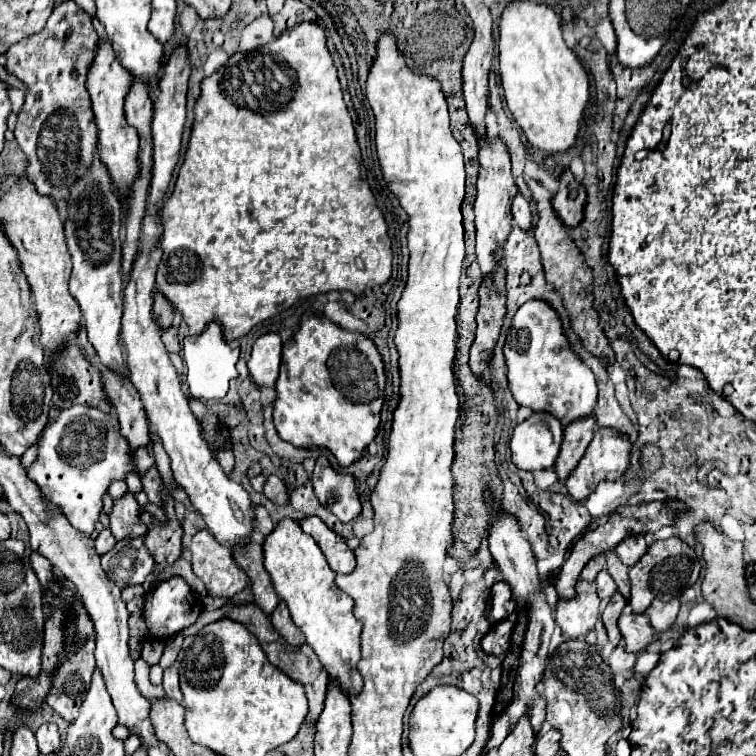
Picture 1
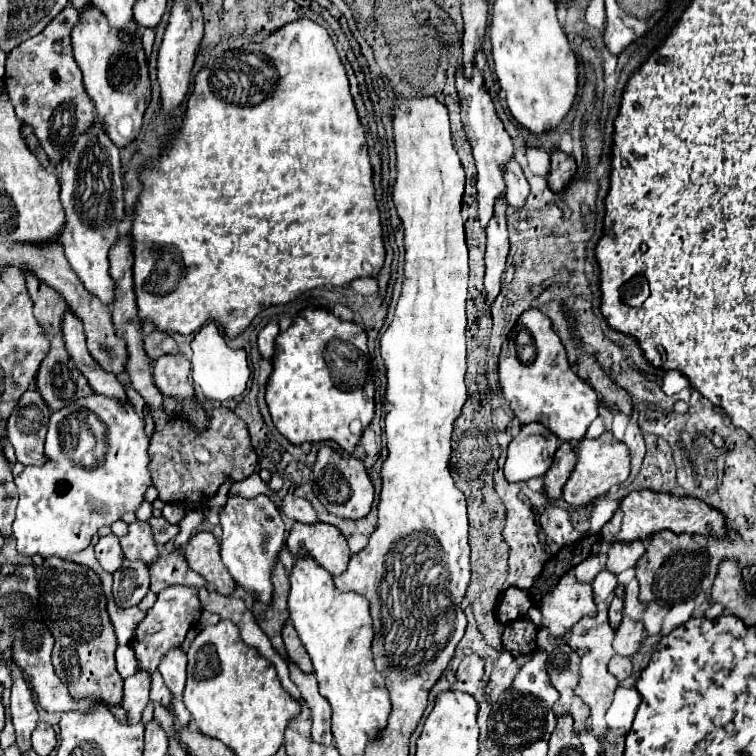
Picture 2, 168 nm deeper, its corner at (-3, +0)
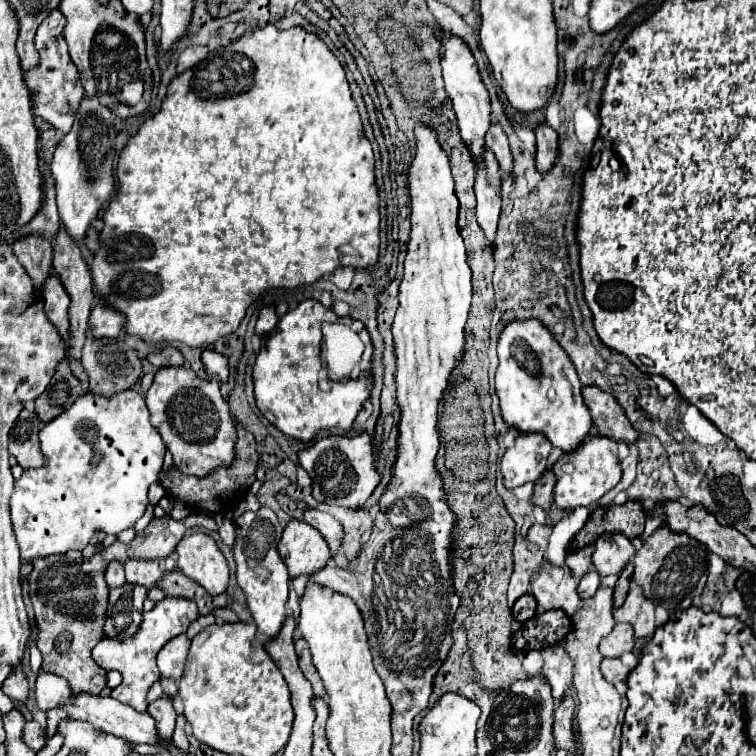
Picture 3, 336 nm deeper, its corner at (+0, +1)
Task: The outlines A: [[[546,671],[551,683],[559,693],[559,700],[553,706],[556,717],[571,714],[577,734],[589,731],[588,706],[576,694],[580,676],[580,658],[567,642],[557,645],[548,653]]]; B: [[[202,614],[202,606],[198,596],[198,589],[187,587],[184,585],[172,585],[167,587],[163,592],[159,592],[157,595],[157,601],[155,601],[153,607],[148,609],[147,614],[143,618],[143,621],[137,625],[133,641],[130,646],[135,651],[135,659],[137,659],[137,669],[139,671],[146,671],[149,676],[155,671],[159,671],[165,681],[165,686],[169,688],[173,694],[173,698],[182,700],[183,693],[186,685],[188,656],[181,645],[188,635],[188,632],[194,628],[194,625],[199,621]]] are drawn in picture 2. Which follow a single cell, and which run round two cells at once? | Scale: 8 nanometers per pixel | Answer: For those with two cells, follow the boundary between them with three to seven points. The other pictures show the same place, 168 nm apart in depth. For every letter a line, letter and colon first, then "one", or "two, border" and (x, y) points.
A: one
B: two, border (180, 646), (171, 648), (158, 662), (158, 668)

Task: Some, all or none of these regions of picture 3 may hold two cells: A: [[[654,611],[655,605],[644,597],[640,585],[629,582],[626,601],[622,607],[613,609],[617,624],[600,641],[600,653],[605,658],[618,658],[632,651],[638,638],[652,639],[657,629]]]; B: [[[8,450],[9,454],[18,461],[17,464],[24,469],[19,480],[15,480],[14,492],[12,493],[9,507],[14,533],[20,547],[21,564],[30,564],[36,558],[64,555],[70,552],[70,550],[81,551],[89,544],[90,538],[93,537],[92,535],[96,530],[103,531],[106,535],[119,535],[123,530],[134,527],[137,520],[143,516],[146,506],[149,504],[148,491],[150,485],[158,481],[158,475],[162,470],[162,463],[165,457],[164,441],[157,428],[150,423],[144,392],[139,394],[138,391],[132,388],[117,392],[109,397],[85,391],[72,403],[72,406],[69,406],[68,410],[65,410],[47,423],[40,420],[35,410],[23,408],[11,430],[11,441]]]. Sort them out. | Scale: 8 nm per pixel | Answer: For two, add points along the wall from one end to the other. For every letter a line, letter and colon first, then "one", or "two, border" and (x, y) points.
A: two, border (617, 623), (627, 622), (632, 627), (637, 638)
B: two, border (45, 423), (39, 429), (38, 438), (39, 448), (46, 461), (40, 467), (24, 469)

